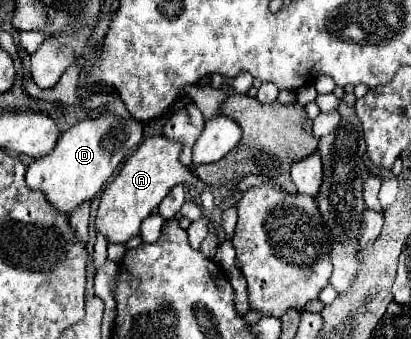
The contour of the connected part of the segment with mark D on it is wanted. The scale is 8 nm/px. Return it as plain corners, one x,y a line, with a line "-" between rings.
105,115
99,119
83,119
67,129
53,153
35,159
27,167
27,185
45,193
47,201
59,209
59,213
71,213
81,203
91,201
121,161
143,141
143,127
137,119
123,121
115,115

